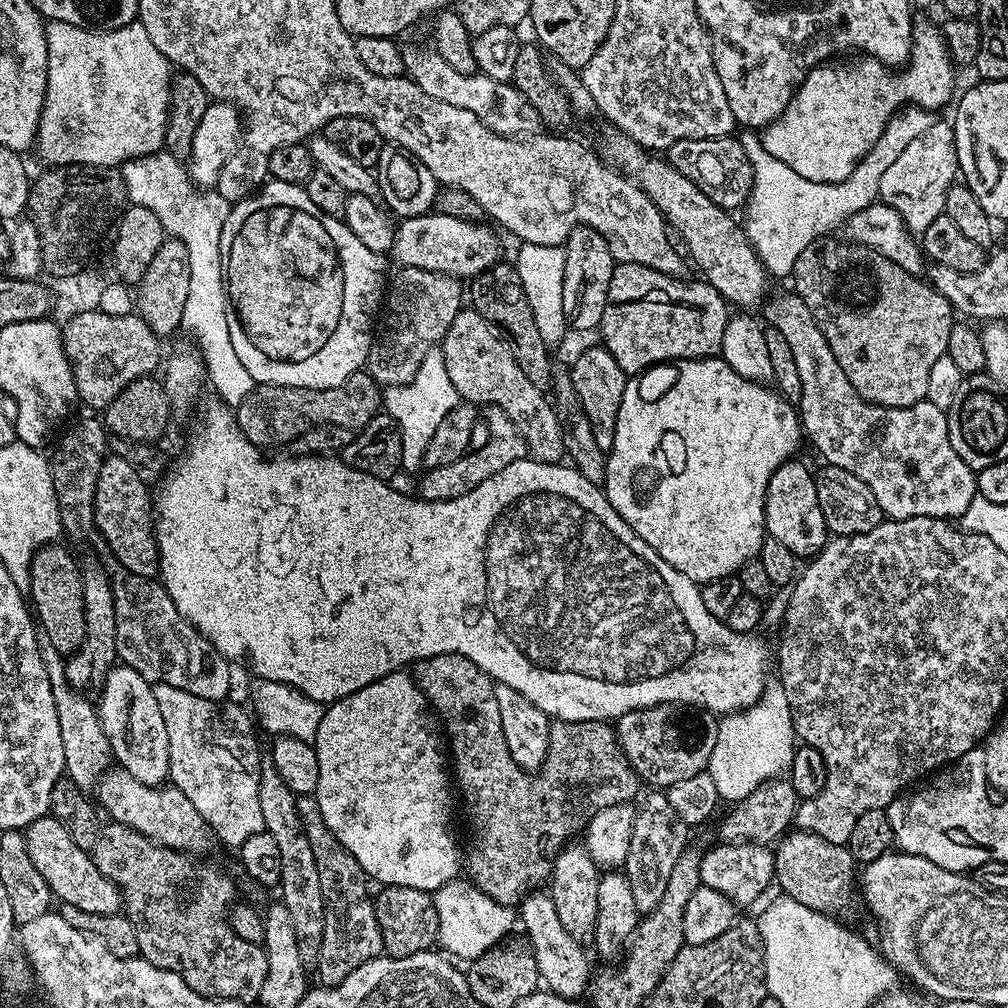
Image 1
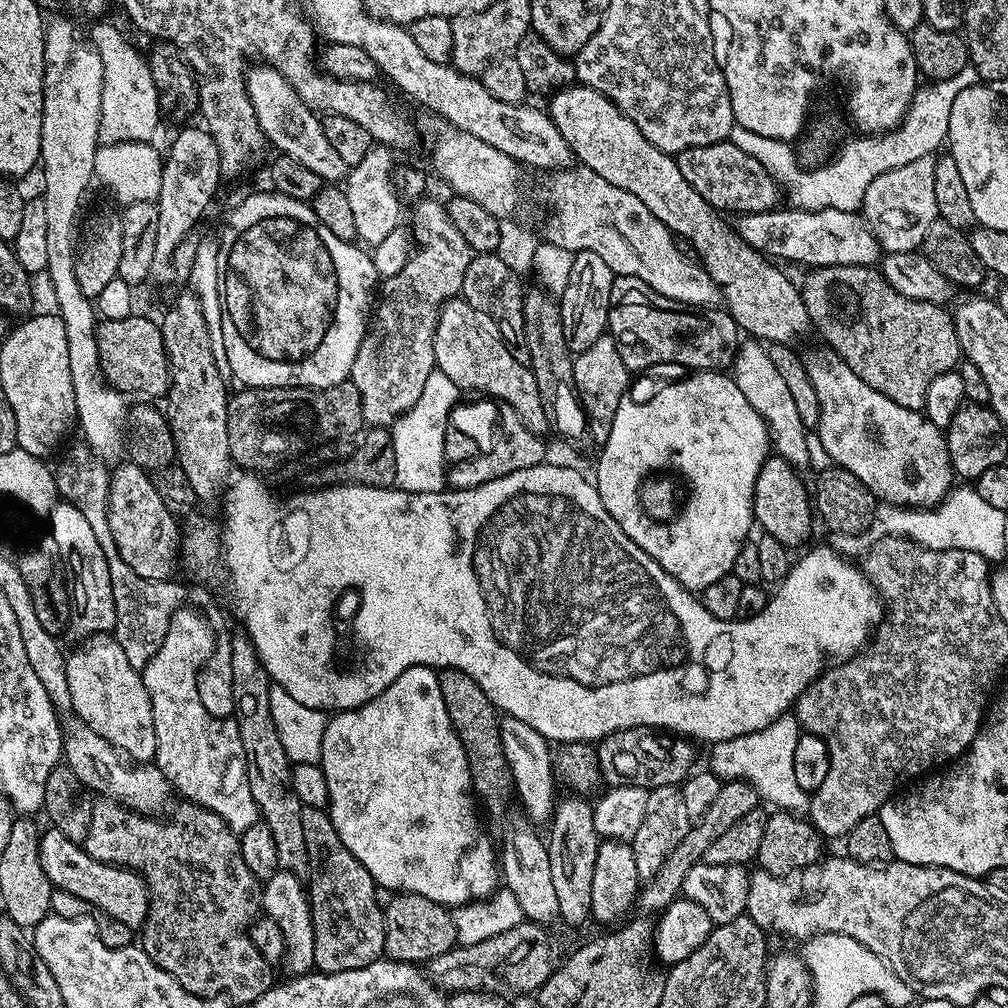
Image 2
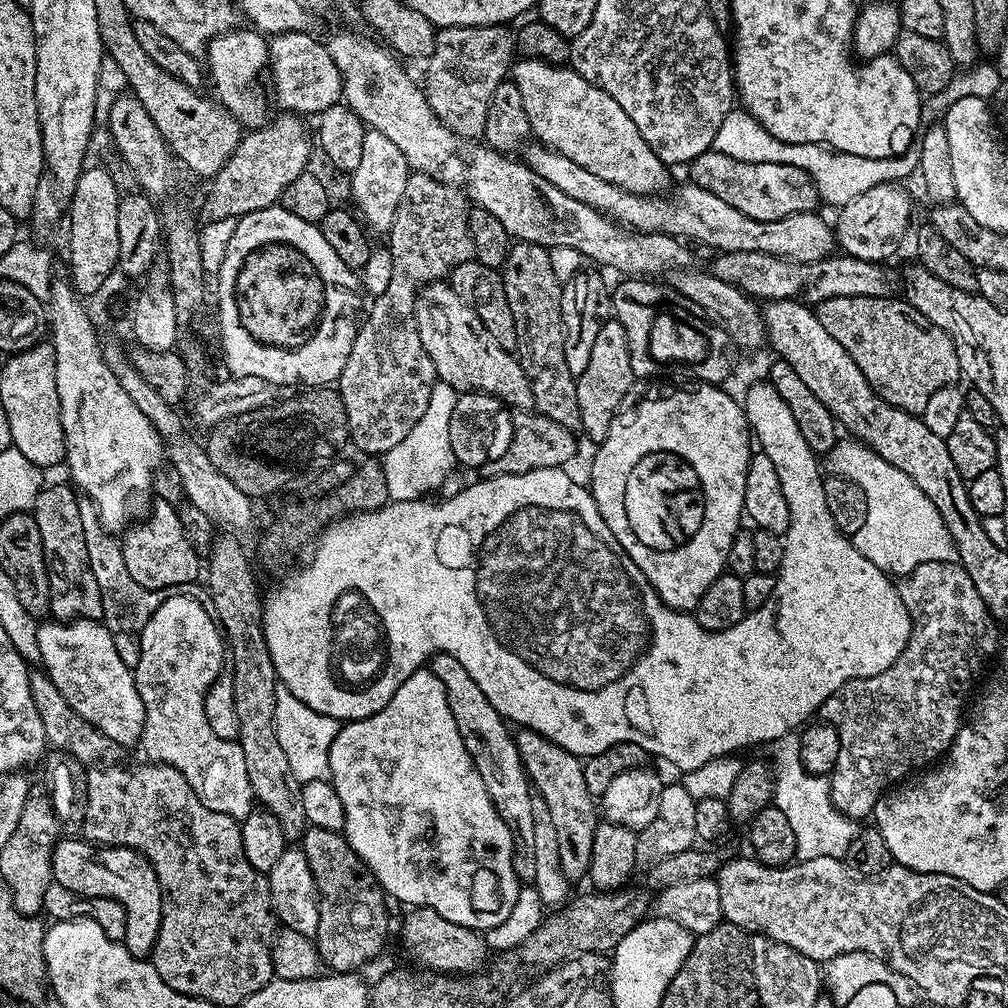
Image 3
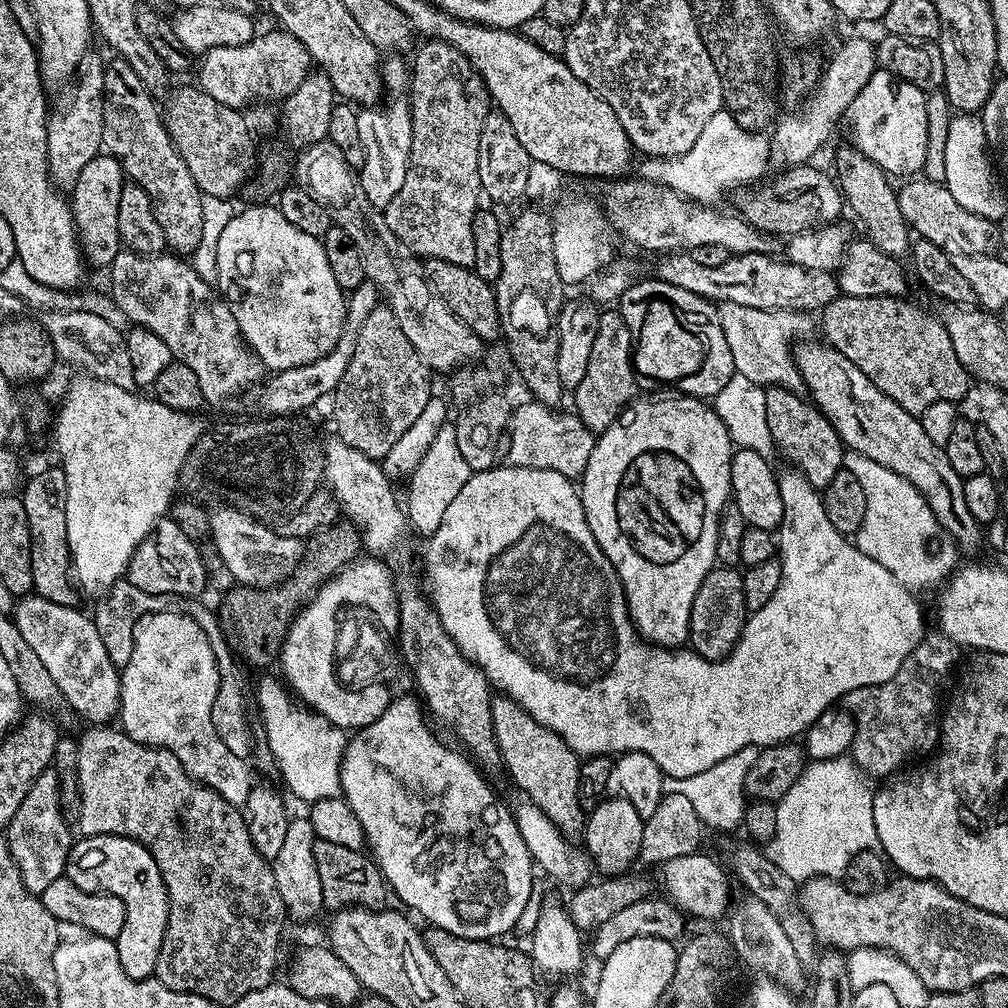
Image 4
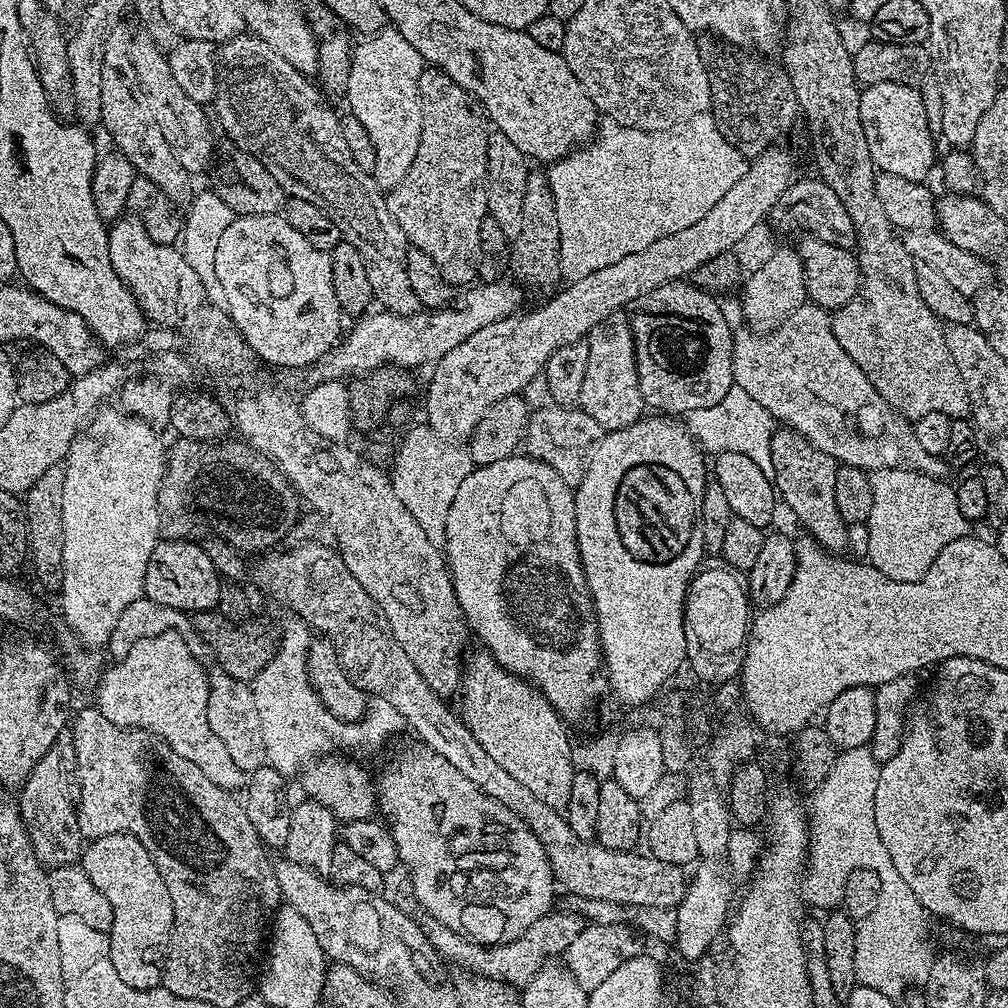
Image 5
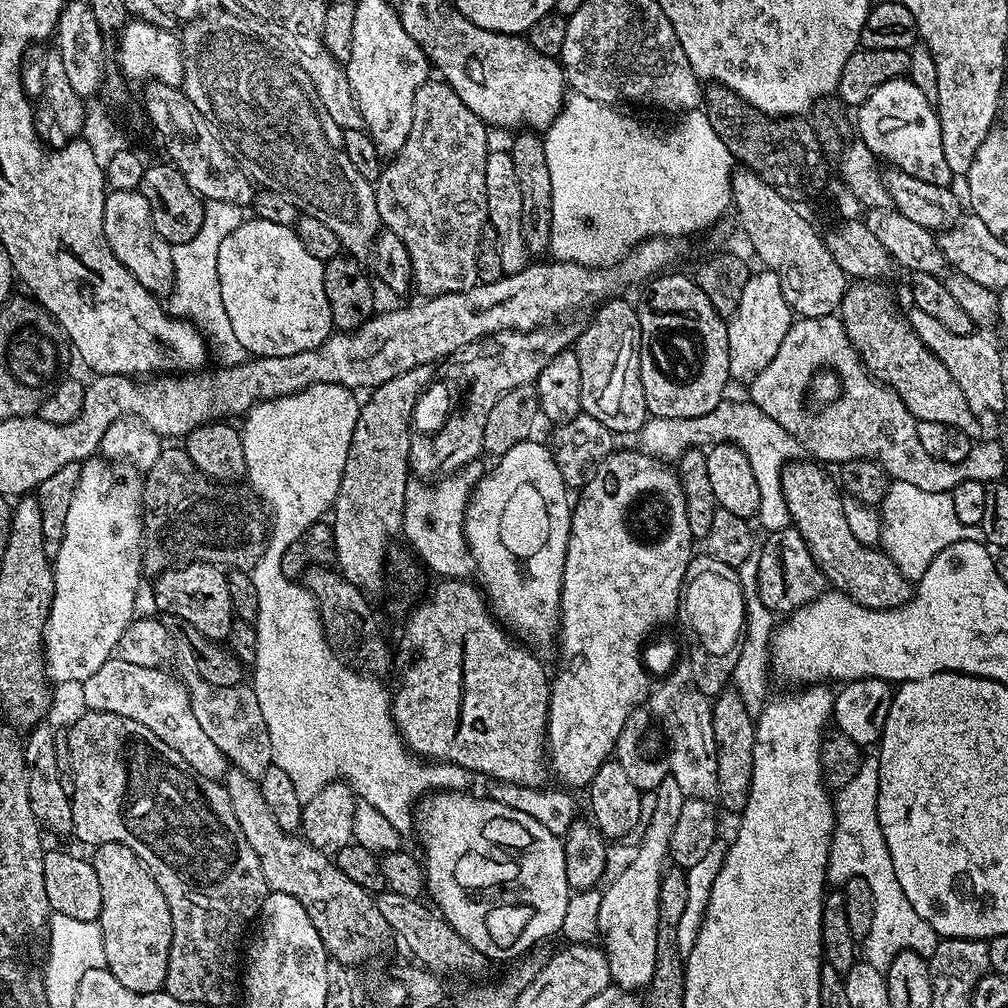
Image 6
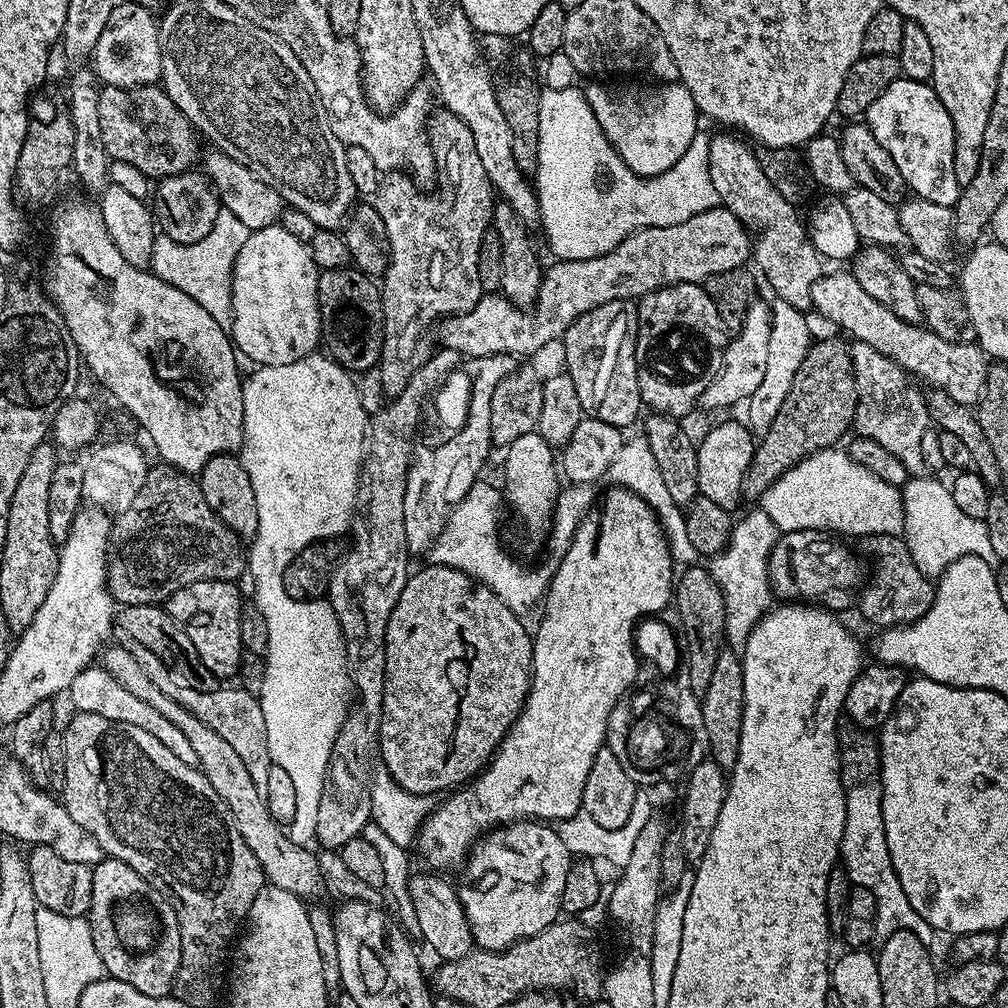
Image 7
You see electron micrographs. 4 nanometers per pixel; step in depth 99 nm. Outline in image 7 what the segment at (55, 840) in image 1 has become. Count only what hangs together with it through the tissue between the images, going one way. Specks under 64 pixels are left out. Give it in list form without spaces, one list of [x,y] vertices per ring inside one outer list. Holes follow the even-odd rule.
[[[101,860],[92,868],[92,881],[94,890],[86,919],[105,973],[113,980],[126,982],[126,986],[134,986],[134,990],[142,990],[142,994],[169,995],[182,958],[182,938],[168,897],[121,860]]]

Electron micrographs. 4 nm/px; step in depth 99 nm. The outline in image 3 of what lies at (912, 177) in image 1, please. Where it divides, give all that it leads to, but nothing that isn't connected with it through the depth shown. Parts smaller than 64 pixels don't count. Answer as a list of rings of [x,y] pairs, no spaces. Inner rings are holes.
[[[892,181],[871,187],[854,202],[839,209],[840,217],[834,220],[834,240],[845,256],[862,258],[872,263],[883,263],[897,250],[898,241],[906,232],[912,216],[912,200],[901,183]]]

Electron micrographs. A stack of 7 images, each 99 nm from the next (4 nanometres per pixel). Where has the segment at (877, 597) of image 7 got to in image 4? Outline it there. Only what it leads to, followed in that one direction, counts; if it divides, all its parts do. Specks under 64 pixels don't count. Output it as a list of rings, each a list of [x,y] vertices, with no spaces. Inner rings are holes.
[[[768,386],[764,388],[764,393],[766,394],[766,426],[770,426],[773,445],[778,452],[789,456],[796,463],[793,465],[817,490],[823,490],[830,482],[830,478],[834,478],[834,474],[838,474],[838,470],[845,467],[846,464],[846,460],[844,460],[846,449],[841,444],[840,436],[834,430],[834,426],[821,414],[815,404],[809,402],[803,395],[800,397],[799,391],[779,386]]]

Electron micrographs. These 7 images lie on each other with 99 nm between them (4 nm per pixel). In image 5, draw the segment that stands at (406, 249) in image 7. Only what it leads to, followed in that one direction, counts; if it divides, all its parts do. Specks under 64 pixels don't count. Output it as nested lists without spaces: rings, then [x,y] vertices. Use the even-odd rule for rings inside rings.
[[[435,66],[425,67],[420,79],[420,105],[422,106],[422,138],[418,142],[418,154],[406,170],[406,178],[387,193],[388,209],[404,231],[409,245],[426,254],[440,269],[442,278],[453,286],[468,286],[477,279],[478,234],[488,215],[488,171],[486,170],[486,146],[489,129],[484,129],[486,117],[476,99],[462,86],[454,82]]]

